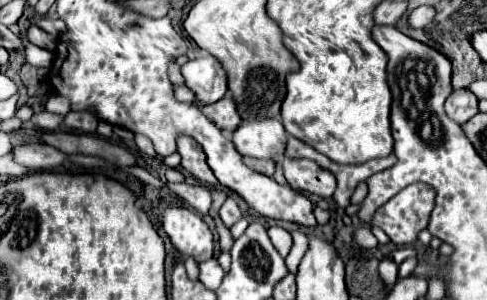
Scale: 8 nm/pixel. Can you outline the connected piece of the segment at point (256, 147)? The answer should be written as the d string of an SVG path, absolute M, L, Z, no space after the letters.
M253 119L243 121L233 131L233 143L241 155L255 159L281 161L285 151L287 131L279 119Z

